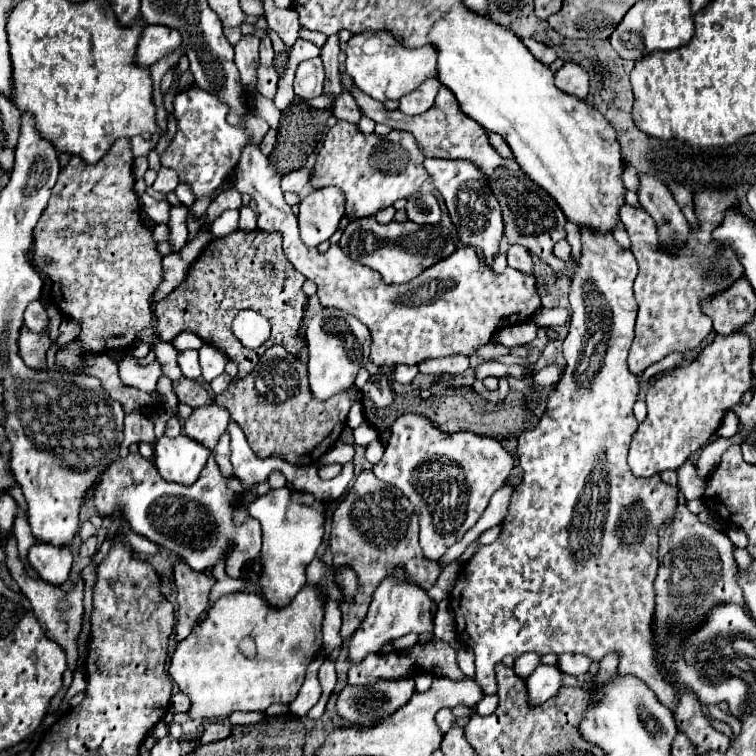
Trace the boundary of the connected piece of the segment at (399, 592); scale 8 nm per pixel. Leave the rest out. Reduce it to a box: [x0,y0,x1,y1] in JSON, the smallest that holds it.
[348,576,434,664]

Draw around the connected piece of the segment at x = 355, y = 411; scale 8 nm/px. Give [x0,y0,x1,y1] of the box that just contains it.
[348,402,364,428]

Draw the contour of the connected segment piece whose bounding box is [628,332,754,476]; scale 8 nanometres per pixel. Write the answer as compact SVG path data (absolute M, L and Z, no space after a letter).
M718 334L694 362L658 376L646 392L648 416L638 426L628 454L634 476L654 476L664 470L676 470L690 456L696 456L716 434L728 408L738 404L742 394L750 390L754 376L750 362L752 350L746 334Z

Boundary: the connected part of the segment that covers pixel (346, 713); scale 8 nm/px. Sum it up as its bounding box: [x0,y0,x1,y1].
[338,678,414,728]

